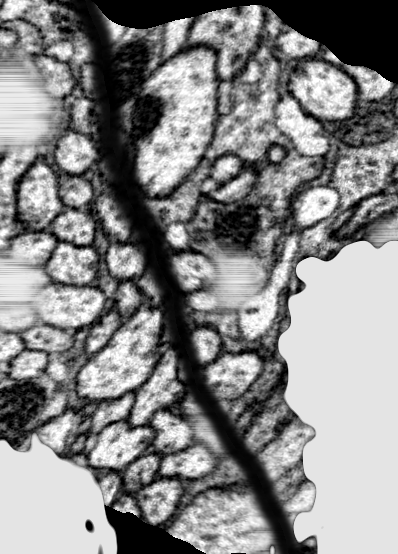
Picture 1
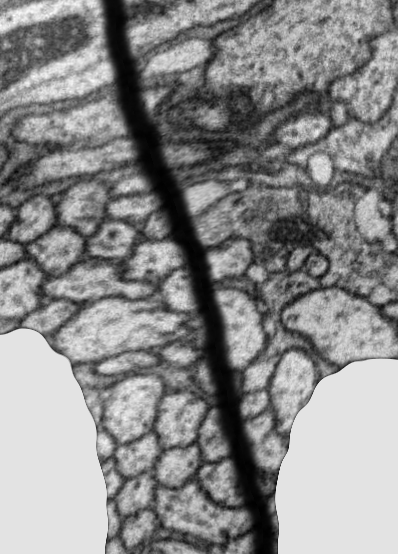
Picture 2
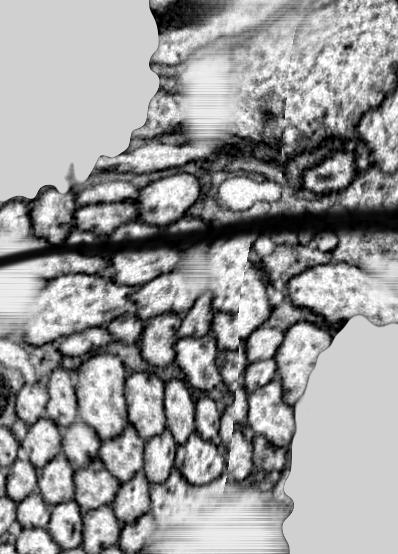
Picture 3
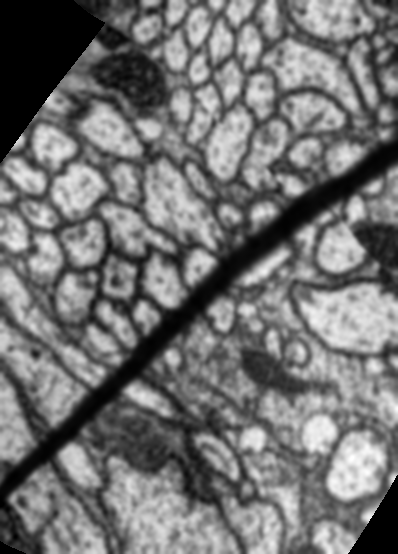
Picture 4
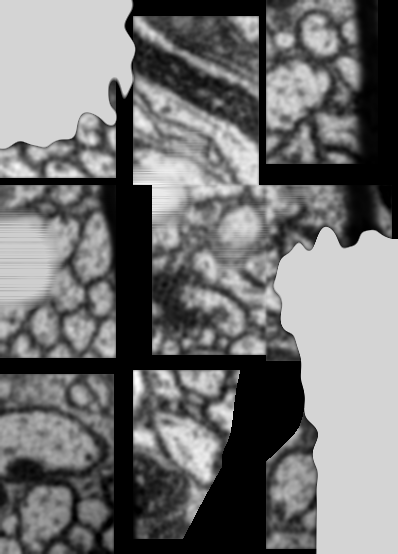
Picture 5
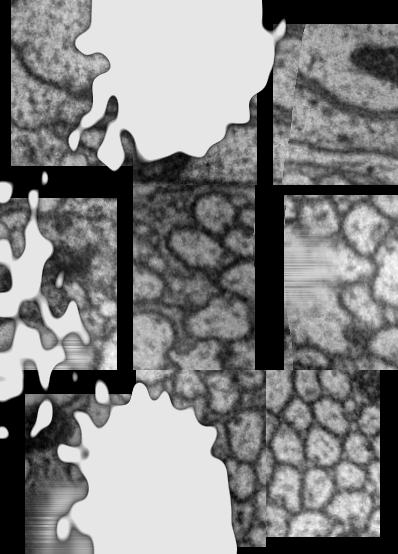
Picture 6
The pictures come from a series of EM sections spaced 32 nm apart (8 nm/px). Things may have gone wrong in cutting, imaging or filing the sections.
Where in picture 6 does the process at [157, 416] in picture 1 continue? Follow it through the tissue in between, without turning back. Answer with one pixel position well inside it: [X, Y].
[362, 227]

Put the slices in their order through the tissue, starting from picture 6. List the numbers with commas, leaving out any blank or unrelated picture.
6, 4, 2, 3, 5, 1

